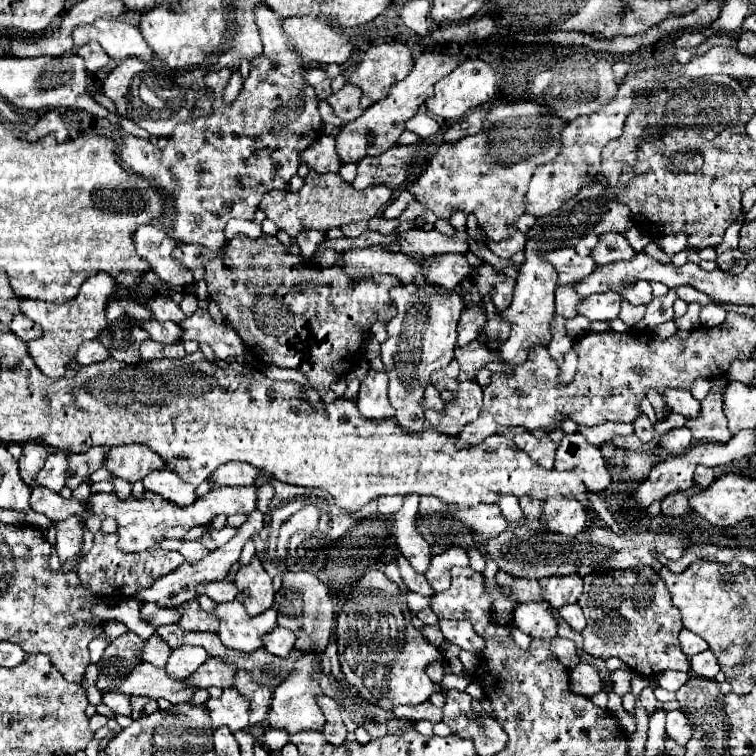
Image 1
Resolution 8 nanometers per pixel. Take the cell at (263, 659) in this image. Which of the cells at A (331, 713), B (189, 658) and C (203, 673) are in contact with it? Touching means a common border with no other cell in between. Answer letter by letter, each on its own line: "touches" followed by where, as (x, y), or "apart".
A: apart
B: touches (206, 651)
C: touches (225, 662)

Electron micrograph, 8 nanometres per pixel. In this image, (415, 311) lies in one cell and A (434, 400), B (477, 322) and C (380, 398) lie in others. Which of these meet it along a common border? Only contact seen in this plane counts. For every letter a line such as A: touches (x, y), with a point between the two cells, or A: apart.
A: touches (422, 397)
B: touches (456, 326)
C: touches (388, 395)

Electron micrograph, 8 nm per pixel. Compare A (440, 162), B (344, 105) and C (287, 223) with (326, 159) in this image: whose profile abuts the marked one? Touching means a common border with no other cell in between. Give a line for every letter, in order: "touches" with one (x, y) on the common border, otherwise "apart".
A: apart
B: apart
C: touches (323, 173)

